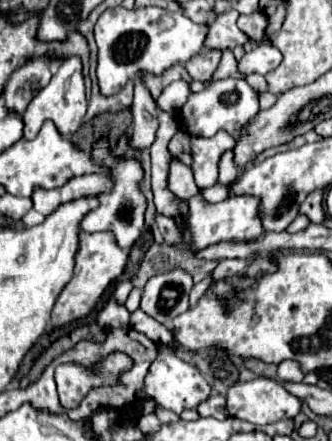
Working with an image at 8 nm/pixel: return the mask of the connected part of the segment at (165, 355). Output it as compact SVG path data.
M159 351L159 357L151 363L151 369L145 377L145 389L147 389L147 397L155 399L161 407L165 407L169 411L175 411L177 415L183 409L197 407L211 393L211 387L205 381L205 377L201 375L201 371L197 367L189 365L187 361L183 361L181 357L177 357L171 351Z

